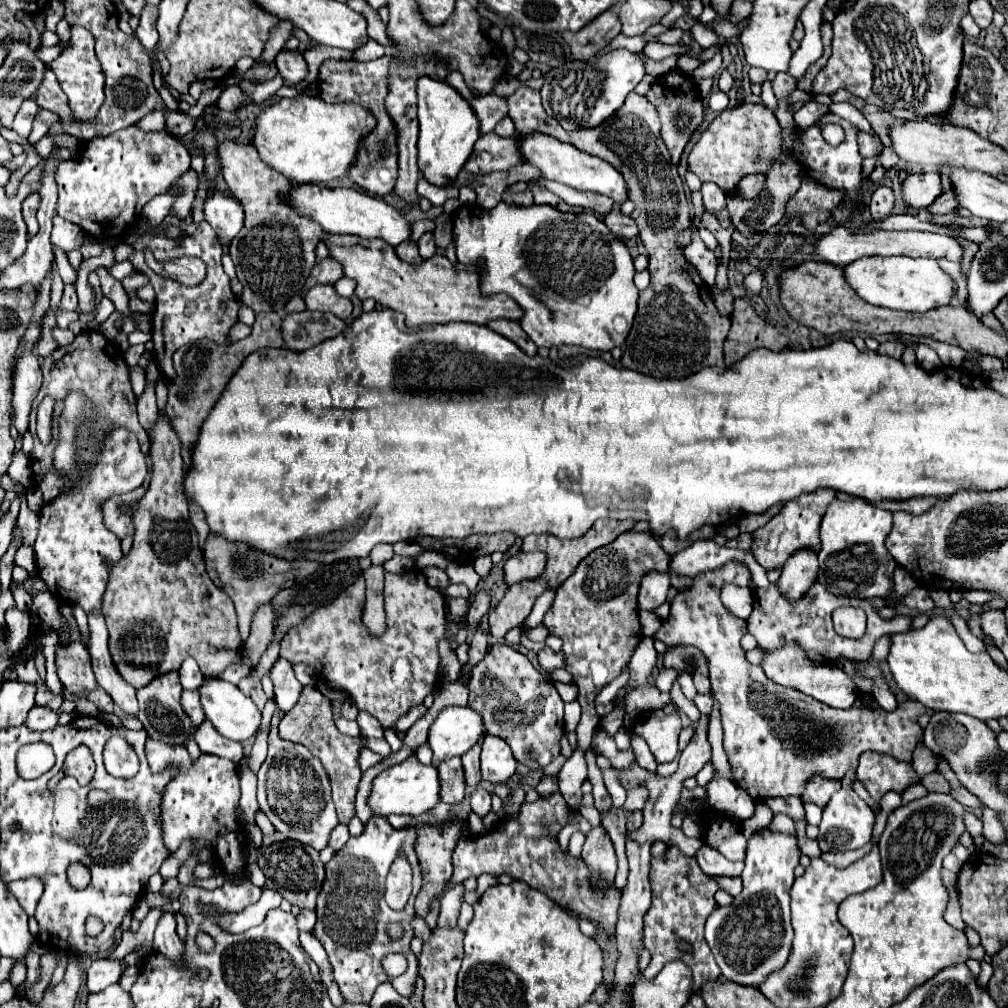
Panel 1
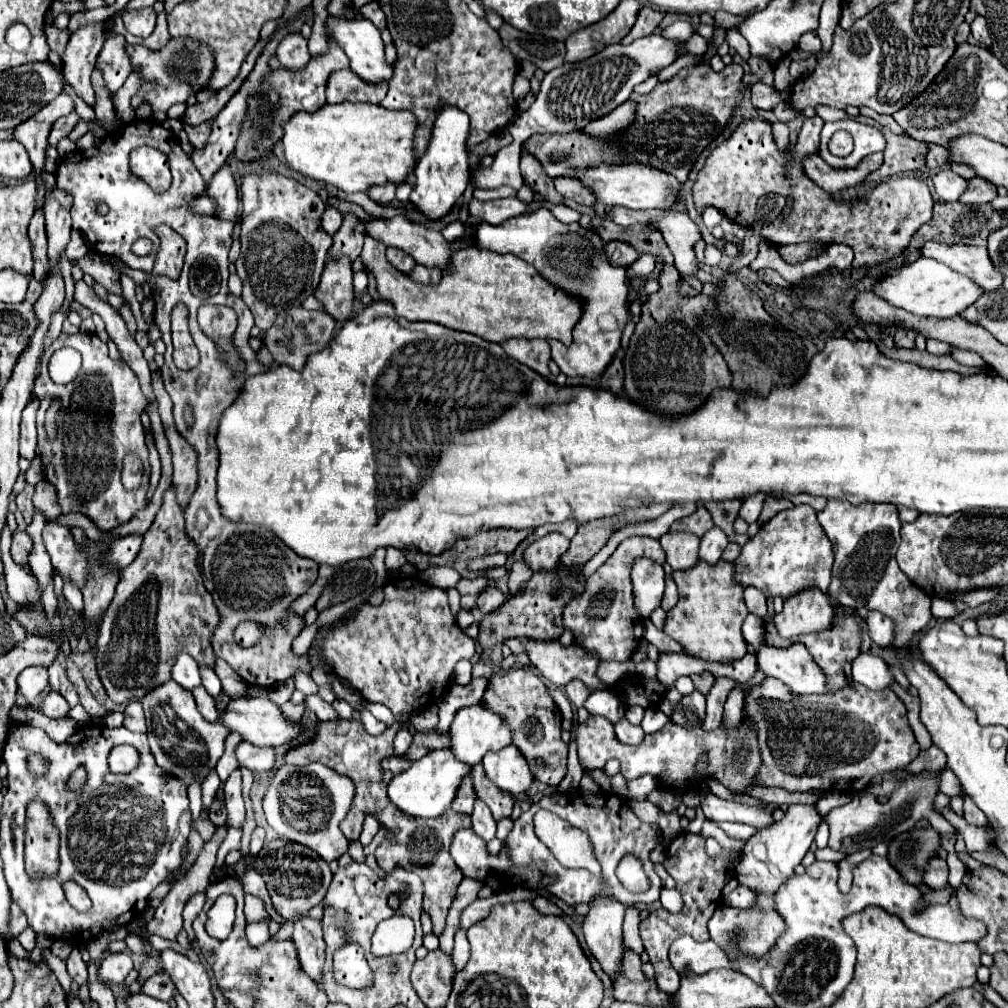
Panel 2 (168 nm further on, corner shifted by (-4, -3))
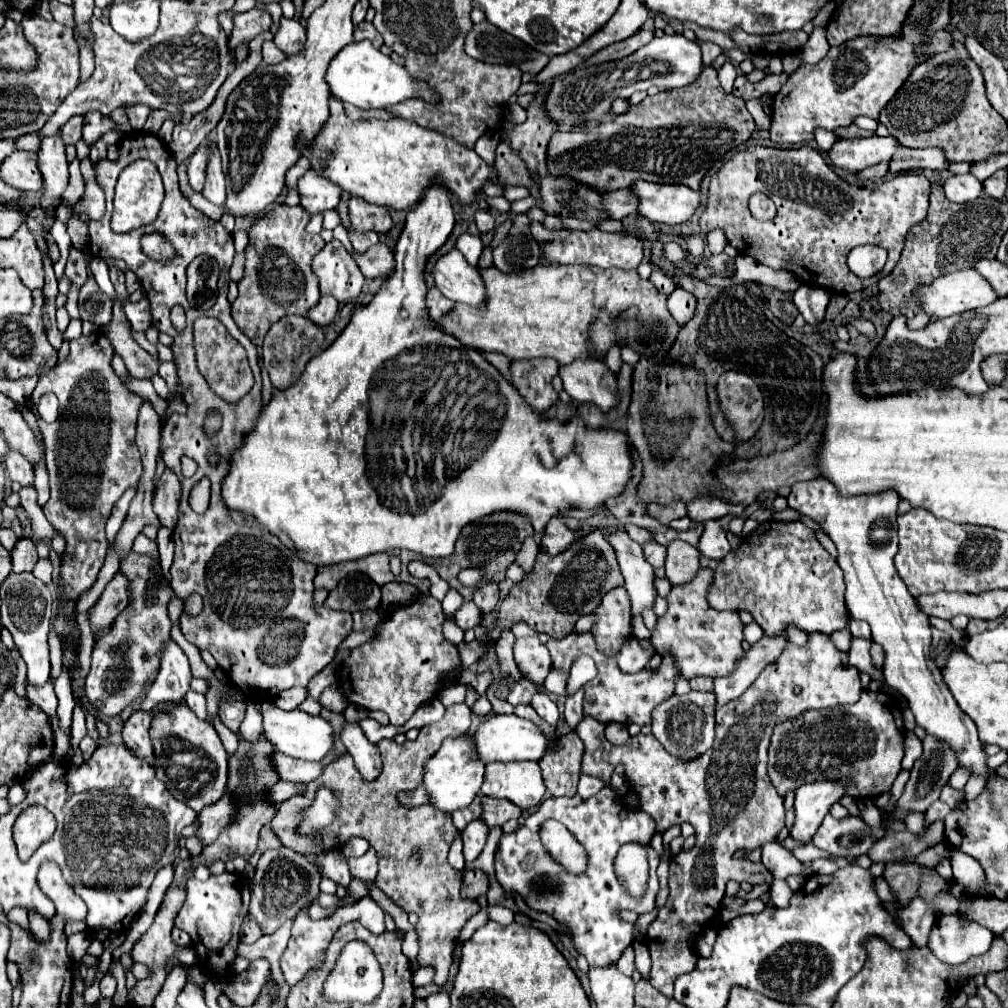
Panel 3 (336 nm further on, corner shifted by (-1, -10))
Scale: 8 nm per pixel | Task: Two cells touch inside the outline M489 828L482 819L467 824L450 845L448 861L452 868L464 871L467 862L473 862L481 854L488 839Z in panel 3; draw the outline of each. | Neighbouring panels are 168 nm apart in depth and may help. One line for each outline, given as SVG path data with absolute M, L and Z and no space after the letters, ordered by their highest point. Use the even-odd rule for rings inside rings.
M482 819L473 820L470 824L467 824L461 833L461 839L463 843L463 857L465 863L473 862L481 854L485 842L488 839L489 828L485 825Z
M457 835L450 845L448 861L452 868L464 871L466 863L463 857L463 843L460 835Z

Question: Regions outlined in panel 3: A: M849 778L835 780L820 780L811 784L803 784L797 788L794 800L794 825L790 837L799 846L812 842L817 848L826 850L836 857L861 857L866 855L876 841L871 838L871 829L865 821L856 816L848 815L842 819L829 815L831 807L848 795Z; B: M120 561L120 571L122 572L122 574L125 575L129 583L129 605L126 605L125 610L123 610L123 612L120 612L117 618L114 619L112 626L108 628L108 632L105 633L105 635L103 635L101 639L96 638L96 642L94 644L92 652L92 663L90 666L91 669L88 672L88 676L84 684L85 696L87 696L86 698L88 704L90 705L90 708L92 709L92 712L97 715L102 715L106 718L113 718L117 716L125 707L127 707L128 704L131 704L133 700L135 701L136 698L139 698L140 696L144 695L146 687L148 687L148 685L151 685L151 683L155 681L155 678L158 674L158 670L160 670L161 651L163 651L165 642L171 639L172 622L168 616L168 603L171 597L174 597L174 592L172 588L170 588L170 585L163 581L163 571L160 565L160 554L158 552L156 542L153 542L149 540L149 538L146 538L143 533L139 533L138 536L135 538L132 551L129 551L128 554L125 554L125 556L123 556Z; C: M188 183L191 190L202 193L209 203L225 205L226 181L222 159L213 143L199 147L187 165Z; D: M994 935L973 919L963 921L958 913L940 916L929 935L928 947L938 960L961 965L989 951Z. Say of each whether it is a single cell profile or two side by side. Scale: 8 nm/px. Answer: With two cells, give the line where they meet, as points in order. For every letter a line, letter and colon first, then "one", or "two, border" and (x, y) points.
A: two, border (828, 813), (816, 828), (816, 832), (810, 839), (811, 841)
B: two, border (132, 551), (147, 554), (159, 563)
C: two, border (211, 146), (207, 157), (207, 165), (204, 169), (205, 179), (202, 192)
D: one

